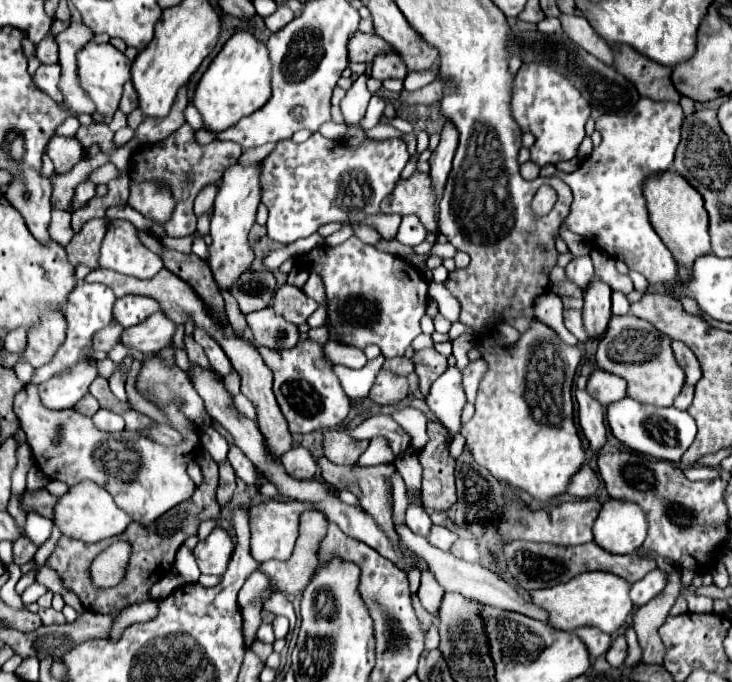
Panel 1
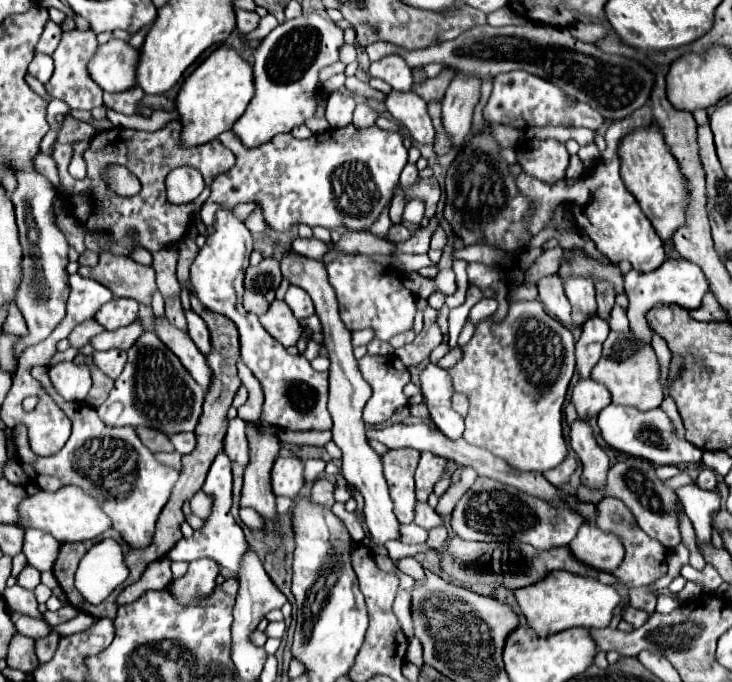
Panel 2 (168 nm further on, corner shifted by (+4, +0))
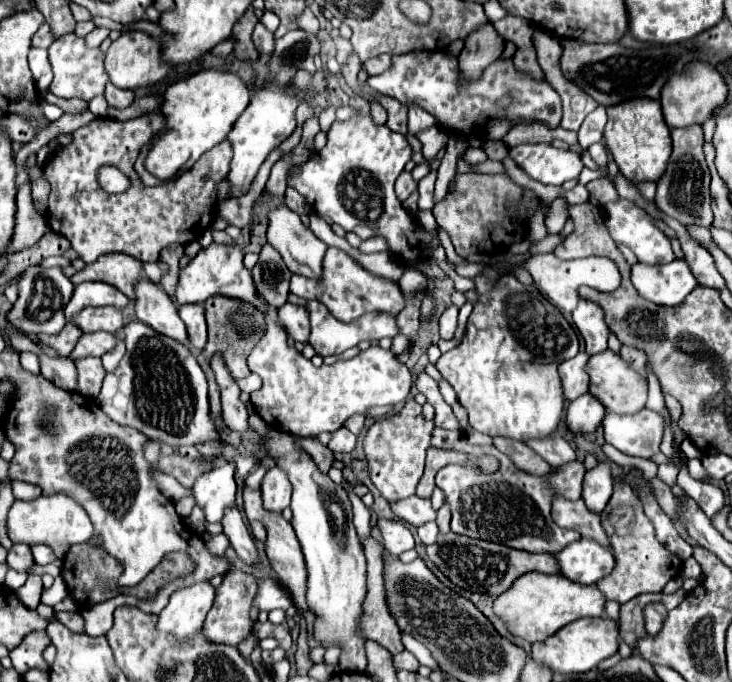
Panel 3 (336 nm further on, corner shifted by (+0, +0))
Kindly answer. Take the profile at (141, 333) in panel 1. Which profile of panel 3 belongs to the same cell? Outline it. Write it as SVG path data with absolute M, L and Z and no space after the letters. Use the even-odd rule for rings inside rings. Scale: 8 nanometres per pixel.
M110 332L82 334L68 358L80 360L80 358L88 358L88 356L102 356L104 352L112 350L114 344L116 344L116 334L110 334Z

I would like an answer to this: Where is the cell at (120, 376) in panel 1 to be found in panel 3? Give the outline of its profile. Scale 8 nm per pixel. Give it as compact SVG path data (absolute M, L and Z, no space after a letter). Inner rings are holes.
M118 340L118 342L116 342L116 348L112 348L110 352L106 352L106 354L102 356L104 368L106 368L108 372L112 372L112 370L118 366L118 362L122 360L124 352L126 352L126 348L124 348L124 342L122 342L122 340Z

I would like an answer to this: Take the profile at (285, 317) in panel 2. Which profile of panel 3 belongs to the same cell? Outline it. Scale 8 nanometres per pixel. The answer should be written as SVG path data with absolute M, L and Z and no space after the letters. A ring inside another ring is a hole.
M286 302L280 310L280 320L286 324L290 338L296 342L308 342L310 336L310 320L308 320L308 310L304 308L304 304L294 304L294 302Z

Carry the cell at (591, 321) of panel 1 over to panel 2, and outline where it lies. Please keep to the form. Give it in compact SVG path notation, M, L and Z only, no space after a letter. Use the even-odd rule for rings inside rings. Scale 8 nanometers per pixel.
M592 314L584 324L582 324L582 336L576 342L576 368L580 372L580 378L590 376L592 366L598 362L602 354L602 344L608 338L610 326L606 320L602 320L598 314Z

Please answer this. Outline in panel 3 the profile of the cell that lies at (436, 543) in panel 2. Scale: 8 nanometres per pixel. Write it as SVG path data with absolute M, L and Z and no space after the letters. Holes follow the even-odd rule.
M436 522L422 524L422 526L418 528L418 536L420 536L420 540L422 540L424 544L434 544L434 540L436 540L436 536L438 536L438 526L436 526Z

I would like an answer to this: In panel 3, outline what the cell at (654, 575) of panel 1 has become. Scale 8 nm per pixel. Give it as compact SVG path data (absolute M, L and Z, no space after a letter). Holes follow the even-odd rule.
M614 484L614 494L606 506L606 512L602 512L602 526L612 542L612 552L616 558L614 570L596 582L606 600L624 604L644 592L662 592L666 582L680 574L682 562L672 552L662 548L662 544L656 540L654 526L644 514L642 502L630 486Z

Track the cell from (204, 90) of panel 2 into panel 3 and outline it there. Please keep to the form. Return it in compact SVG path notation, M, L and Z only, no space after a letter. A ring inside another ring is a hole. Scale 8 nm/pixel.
M202 70L170 84L160 104L160 112L166 118L166 130L162 140L156 136L150 144L144 168L160 180L170 180L182 170L190 170L204 152L226 140L228 132L232 130L238 116L246 110L248 102L250 92L246 84L230 72Z

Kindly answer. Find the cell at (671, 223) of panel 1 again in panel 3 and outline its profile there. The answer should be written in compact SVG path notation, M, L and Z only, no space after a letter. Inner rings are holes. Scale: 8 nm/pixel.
M634 98L626 100L616 106L606 108L608 122L604 128L604 140L608 150L614 156L614 162L618 164L620 172L630 182L642 182L642 180L660 180L662 170L666 170L670 152L672 152L672 140L670 140L670 128L666 126L662 118L660 100L650 98Z

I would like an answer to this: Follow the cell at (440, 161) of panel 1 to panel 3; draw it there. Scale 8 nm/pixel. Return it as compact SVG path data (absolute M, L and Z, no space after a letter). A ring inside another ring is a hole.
M490 22L484 24L482 28L476 28L464 40L464 48L458 56L462 76L466 80L478 78L482 74L482 68L492 64L502 54L502 50L504 50L504 40Z

